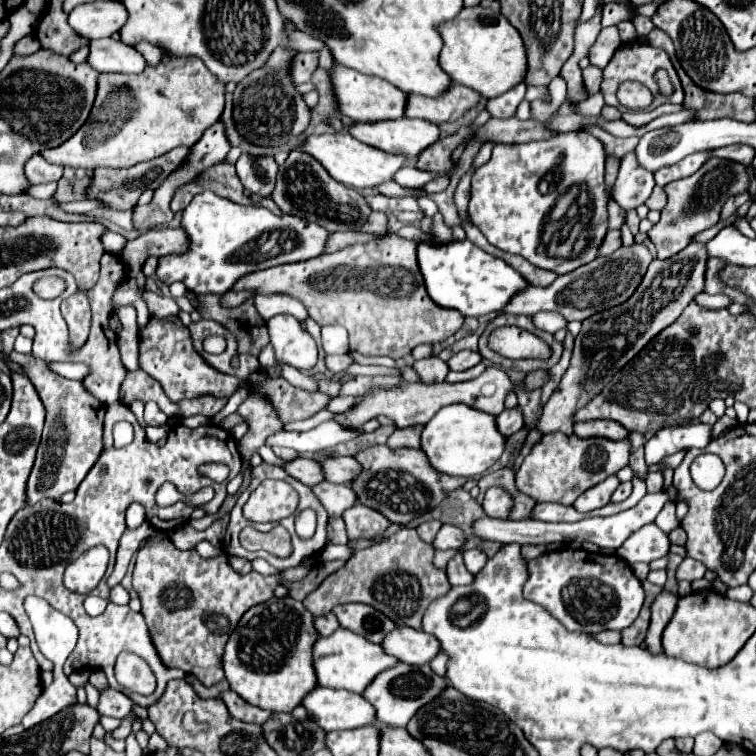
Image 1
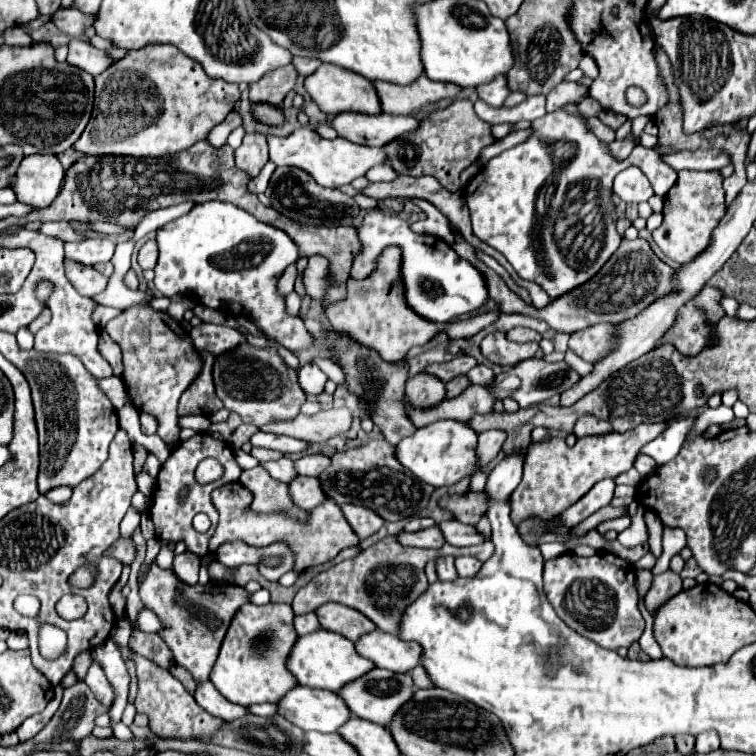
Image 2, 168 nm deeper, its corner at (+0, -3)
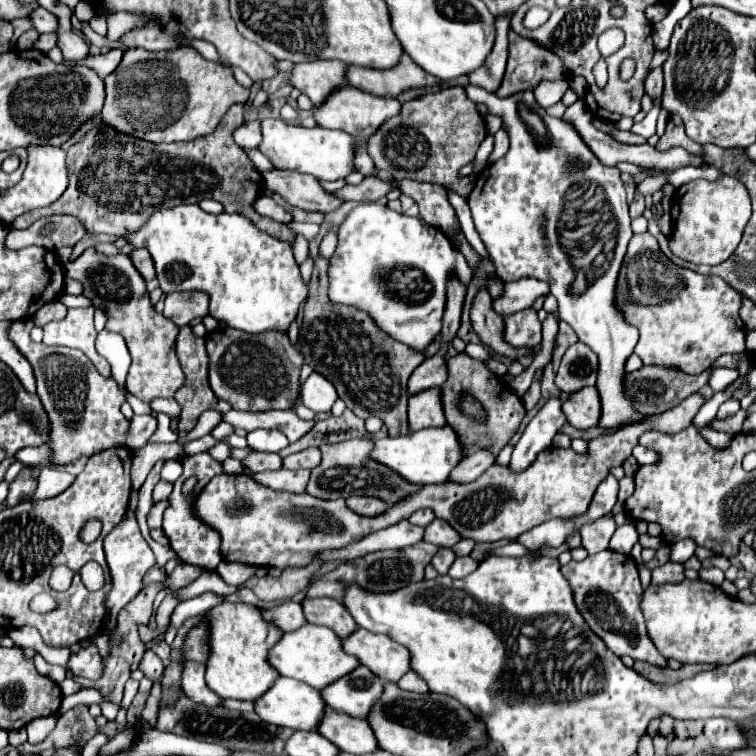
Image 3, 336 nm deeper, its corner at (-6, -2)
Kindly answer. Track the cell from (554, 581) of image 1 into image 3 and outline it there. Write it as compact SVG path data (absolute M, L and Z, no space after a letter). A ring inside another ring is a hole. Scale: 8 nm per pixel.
M605 549L595 555L589 555L583 561L569 561L561 567L561 573L573 589L573 599L579 613L583 615L591 631L599 635L615 655L629 655L633 659L643 659L659 667L667 665L665 657L659 655L657 647L651 643L645 629L645 619L639 609L643 589L639 581L637 563L631 555Z

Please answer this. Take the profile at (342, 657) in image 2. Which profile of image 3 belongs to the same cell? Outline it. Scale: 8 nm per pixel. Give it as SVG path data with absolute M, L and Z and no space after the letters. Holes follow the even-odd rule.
M309 623L297 631L283 633L279 643L269 651L269 663L283 677L305 681L307 685L315 689L323 689L335 683L335 679L349 675L351 671L355 671L355 667L361 665L357 659L353 659L353 655L343 653L343 639L339 639L331 629L321 627L321 625L309 625Z

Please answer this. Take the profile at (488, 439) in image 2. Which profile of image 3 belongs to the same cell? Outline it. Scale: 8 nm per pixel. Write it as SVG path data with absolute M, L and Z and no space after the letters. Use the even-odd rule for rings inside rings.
M477 451L475 455L467 455L467 459L463 459L463 463L459 463L449 481L457 481L457 483L467 483L467 481L475 481L479 479L491 465L495 463L495 455L491 455L491 451Z

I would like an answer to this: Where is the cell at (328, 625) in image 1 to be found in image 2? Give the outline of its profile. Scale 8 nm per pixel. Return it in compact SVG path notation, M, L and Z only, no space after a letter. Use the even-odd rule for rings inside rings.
M313 612L309 614L299 614L293 618L293 628L295 632L301 636L301 634L309 634L309 632L315 632L319 628L317 624L317 616Z

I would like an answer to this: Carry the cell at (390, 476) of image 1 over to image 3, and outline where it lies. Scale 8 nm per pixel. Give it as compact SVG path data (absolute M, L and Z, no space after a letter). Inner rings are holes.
M351 439L343 443L333 445L321 445L323 461L311 471L311 481L307 485L307 493L319 499L337 499L337 497L351 497L351 495L367 495L383 499L389 507L399 503L399 499L405 499L407 495L417 493L423 487L415 487L415 483L407 483L405 479L399 479L389 467L381 467L381 463L375 463L371 459L371 447L375 443L371 439Z

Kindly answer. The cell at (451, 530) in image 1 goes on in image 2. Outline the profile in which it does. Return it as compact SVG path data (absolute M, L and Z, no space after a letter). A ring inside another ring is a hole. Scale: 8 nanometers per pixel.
M437 526L427 528L427 530L419 530L419 532L397 532L395 534L397 542L403 546L421 546L421 548L441 548L441 544L445 544L445 540L441 540L441 532L437 532Z

